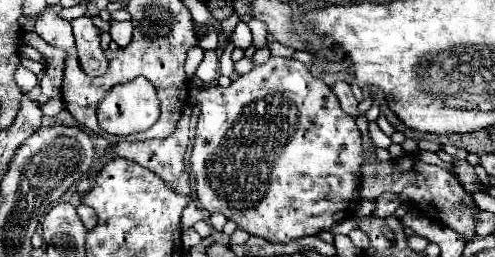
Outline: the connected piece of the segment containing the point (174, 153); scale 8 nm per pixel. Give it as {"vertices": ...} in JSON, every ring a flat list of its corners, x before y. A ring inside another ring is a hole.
{"vertices":[[185,107,183,109,183,117,181,121,177,123,177,129,175,133,171,133,167,139,145,139,145,141,135,141,135,143,119,143,117,145,117,153,125,159,131,159,143,167,147,167,149,171,157,173,161,179,165,179,171,187,175,187,179,193,183,195,191,195,191,185,189,185,189,173,185,169,185,163,183,163,183,155,185,155,185,149,187,149,187,143,189,143,189,115,191,115,191,107]]}

